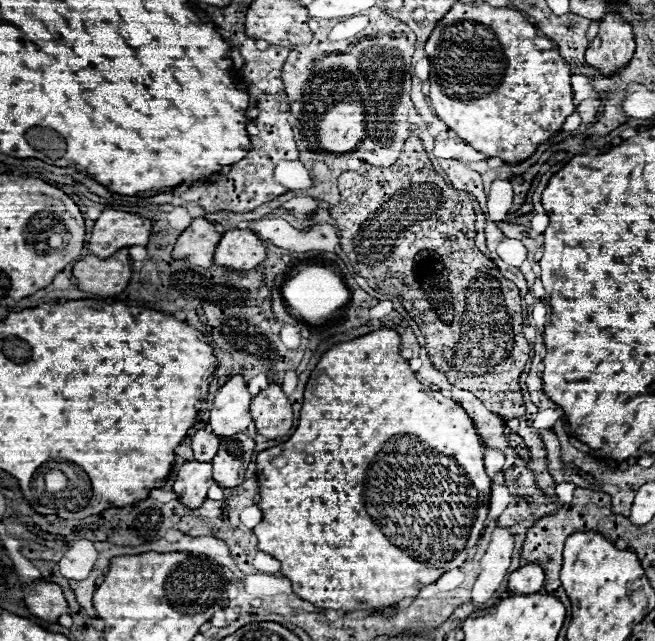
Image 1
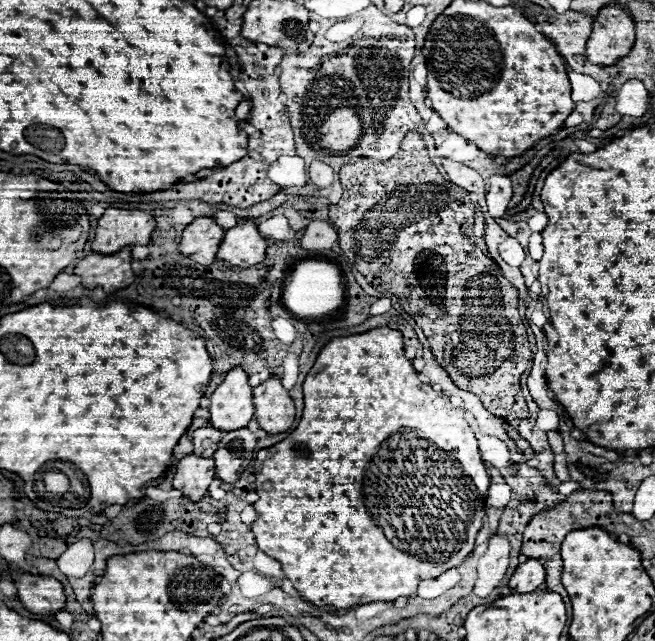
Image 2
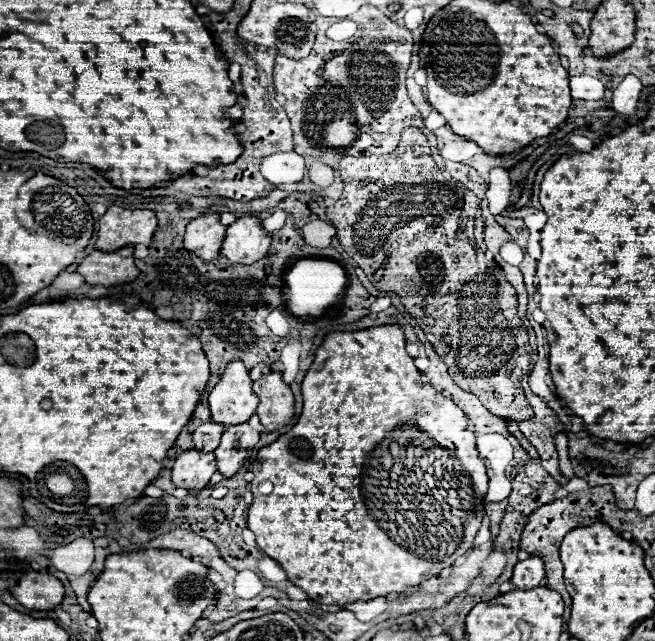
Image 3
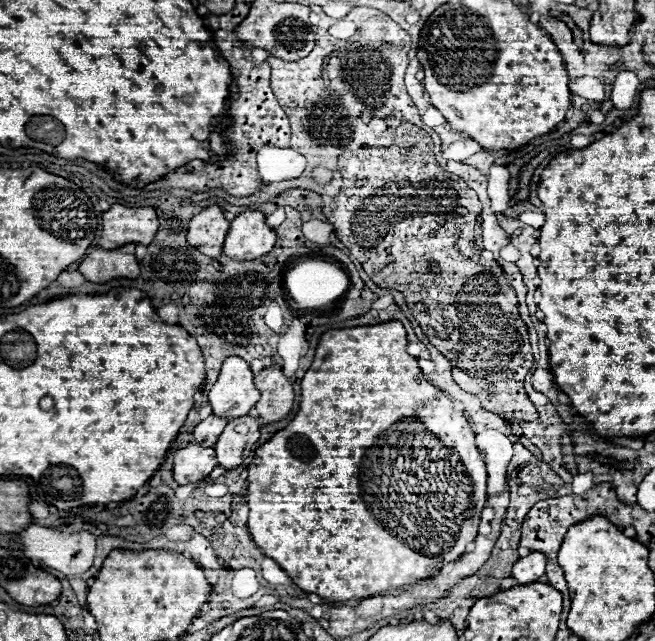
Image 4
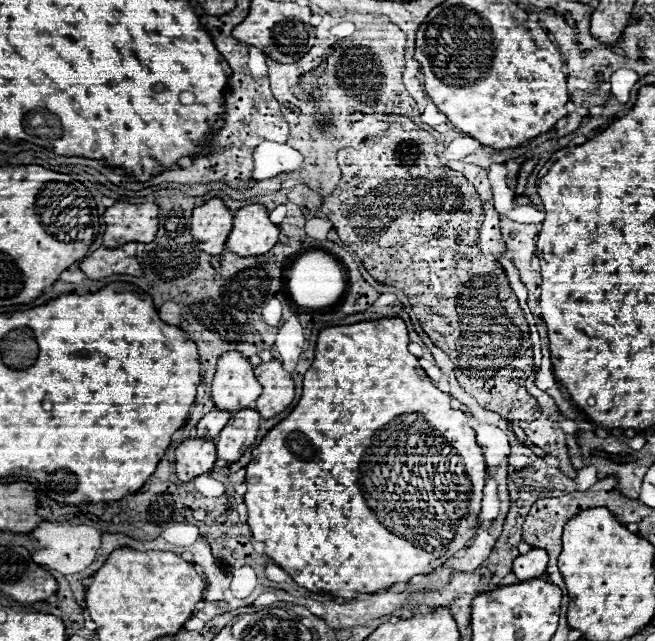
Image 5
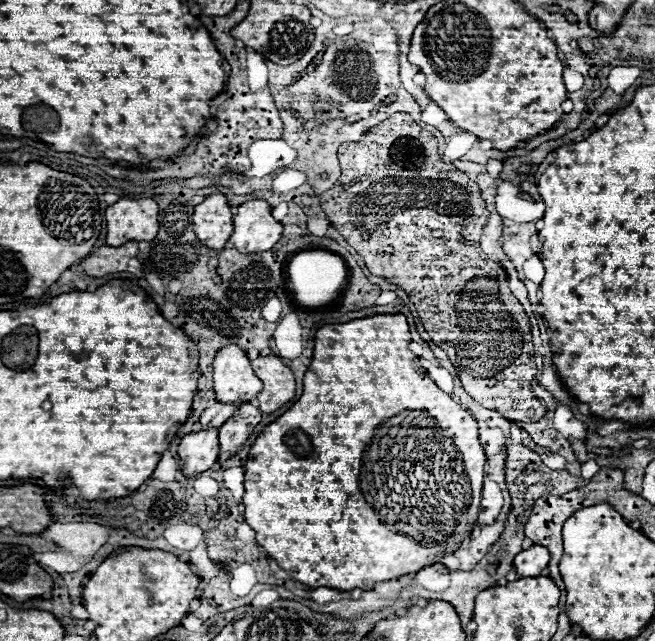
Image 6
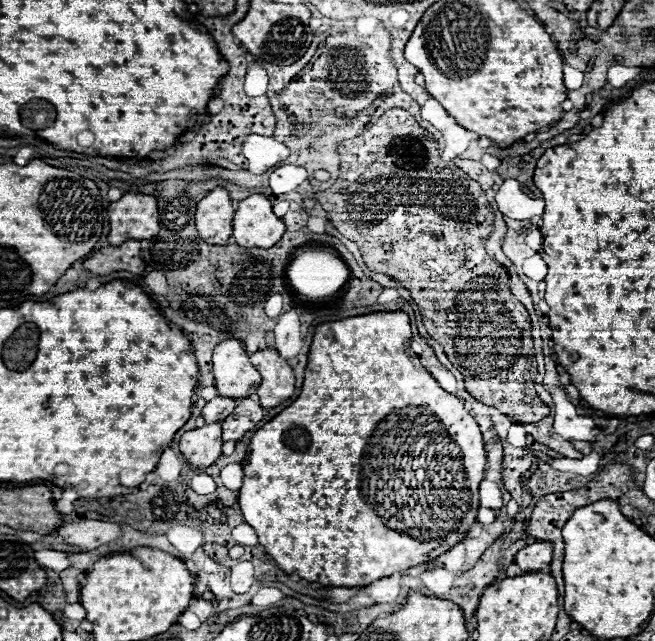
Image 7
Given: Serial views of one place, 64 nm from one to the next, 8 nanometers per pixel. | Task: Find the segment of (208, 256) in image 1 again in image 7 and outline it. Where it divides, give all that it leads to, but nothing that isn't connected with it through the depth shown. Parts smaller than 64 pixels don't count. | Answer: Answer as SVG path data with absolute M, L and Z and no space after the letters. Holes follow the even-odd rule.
M214 188L196 206L196 230L206 244L228 244L234 208L224 188Z

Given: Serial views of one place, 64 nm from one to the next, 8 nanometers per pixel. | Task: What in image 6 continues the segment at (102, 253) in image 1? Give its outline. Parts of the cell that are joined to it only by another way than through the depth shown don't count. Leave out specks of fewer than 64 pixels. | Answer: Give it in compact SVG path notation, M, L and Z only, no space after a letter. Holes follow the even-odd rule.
M122 198L106 210L106 244L122 246L130 240L154 240L158 234L158 204L150 198Z

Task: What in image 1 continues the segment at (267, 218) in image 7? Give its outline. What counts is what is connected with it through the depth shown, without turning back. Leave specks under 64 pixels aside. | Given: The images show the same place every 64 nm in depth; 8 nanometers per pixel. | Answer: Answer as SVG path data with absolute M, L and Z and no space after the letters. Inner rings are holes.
M228 230L216 246L214 264L230 270L252 270L266 258L262 240L250 230Z

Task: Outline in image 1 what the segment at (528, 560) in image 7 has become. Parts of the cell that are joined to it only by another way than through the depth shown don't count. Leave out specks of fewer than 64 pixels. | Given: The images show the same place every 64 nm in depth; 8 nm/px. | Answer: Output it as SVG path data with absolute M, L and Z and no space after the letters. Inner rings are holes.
M526 564L510 574L508 590L512 594L536 594L544 586L544 570L538 564Z

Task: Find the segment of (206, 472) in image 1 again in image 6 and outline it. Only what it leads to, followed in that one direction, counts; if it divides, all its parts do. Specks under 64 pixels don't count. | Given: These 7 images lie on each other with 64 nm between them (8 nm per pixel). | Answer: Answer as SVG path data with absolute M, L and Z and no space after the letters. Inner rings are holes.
M202 430L196 434L188 434L182 438L178 446L180 456L180 472L184 478L192 478L200 472L206 472L218 460L218 432Z

